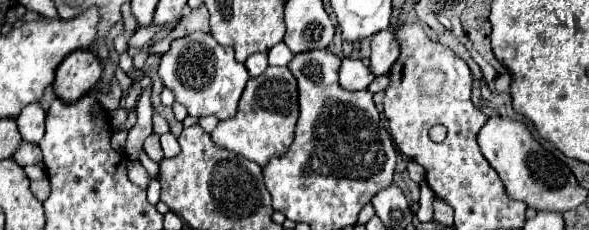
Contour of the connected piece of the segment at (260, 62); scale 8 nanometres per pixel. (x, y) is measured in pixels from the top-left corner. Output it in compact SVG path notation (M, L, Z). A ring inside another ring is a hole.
M253 54L253 56L249 56L245 66L247 66L251 76L261 76L265 72L265 68L269 66L267 64L267 54Z

